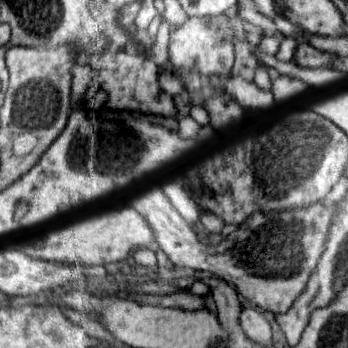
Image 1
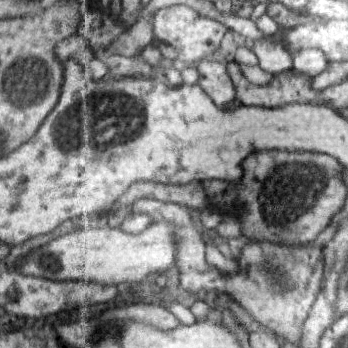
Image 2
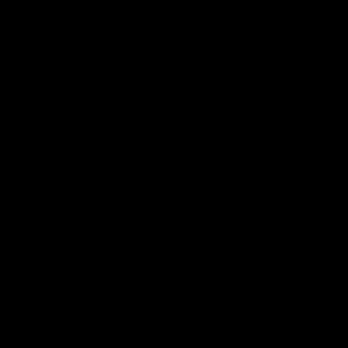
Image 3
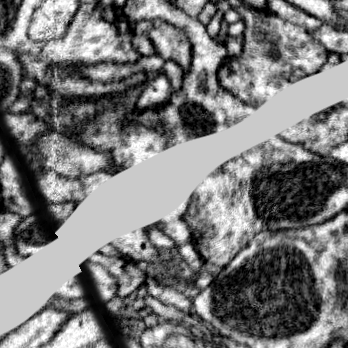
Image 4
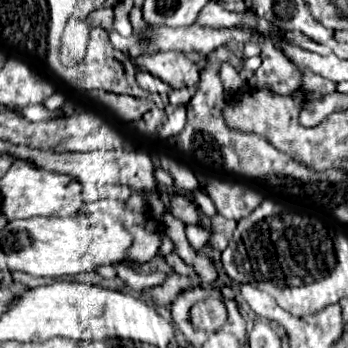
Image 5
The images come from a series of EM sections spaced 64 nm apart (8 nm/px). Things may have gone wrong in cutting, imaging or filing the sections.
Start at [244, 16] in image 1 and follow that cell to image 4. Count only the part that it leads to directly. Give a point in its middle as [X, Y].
[269, 82]

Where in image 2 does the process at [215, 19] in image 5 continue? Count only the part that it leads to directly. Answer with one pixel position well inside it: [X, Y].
[183, 35]

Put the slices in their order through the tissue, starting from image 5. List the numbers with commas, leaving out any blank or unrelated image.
5, 4, 1, 2

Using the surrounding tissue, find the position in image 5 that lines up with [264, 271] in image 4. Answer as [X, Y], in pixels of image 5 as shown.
[283, 230]

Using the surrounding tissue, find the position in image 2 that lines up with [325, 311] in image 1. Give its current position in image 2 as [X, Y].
[335, 332]

